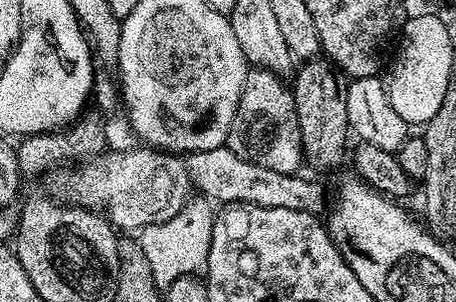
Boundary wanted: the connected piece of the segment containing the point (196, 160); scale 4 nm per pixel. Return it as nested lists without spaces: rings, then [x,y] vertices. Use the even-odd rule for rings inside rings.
[[[227,145],[219,146],[213,150],[194,150],[183,159],[186,172],[189,173],[191,185],[205,199],[216,204],[227,204],[230,202],[245,202],[251,206],[261,206],[262,208],[290,208],[298,212],[310,212],[319,215],[320,209],[324,206],[324,190],[316,182],[311,182],[308,178],[300,178],[299,173],[283,174],[274,172],[274,168],[262,168],[262,164],[254,164],[234,152],[230,152]]]

